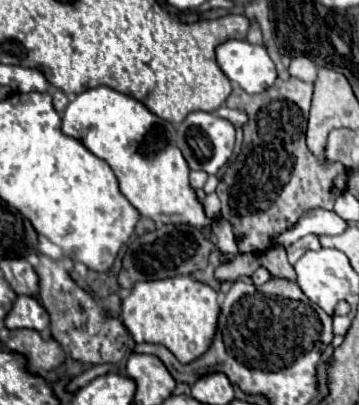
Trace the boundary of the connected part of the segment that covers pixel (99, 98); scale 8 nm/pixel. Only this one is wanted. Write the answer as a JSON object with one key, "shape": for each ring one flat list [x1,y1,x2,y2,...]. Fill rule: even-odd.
{"shape":[[97,86,77,94,69,102,63,112,61,132,81,140,89,152,113,168,121,192,141,216,163,224,191,224,215,240,209,230,211,220,205,216,195,190,189,186,189,166,175,144,175,128,171,122,151,114,139,100,127,94]]}

